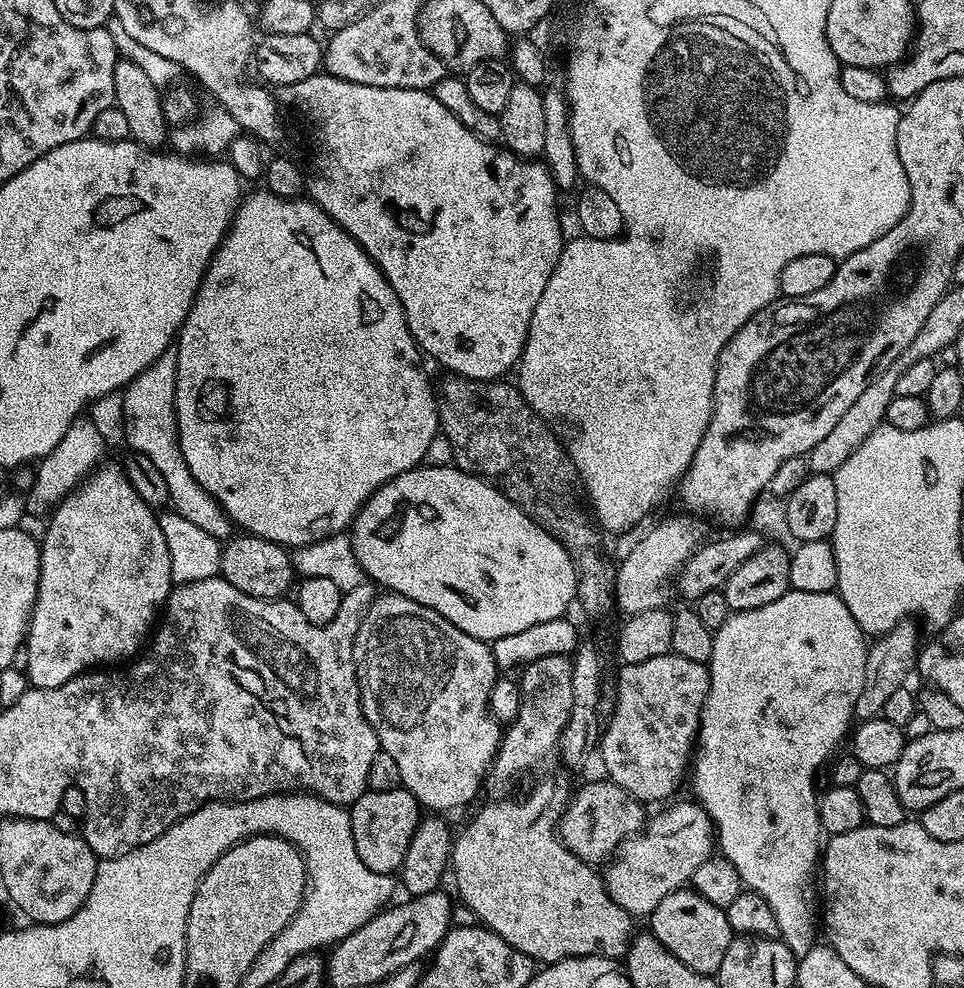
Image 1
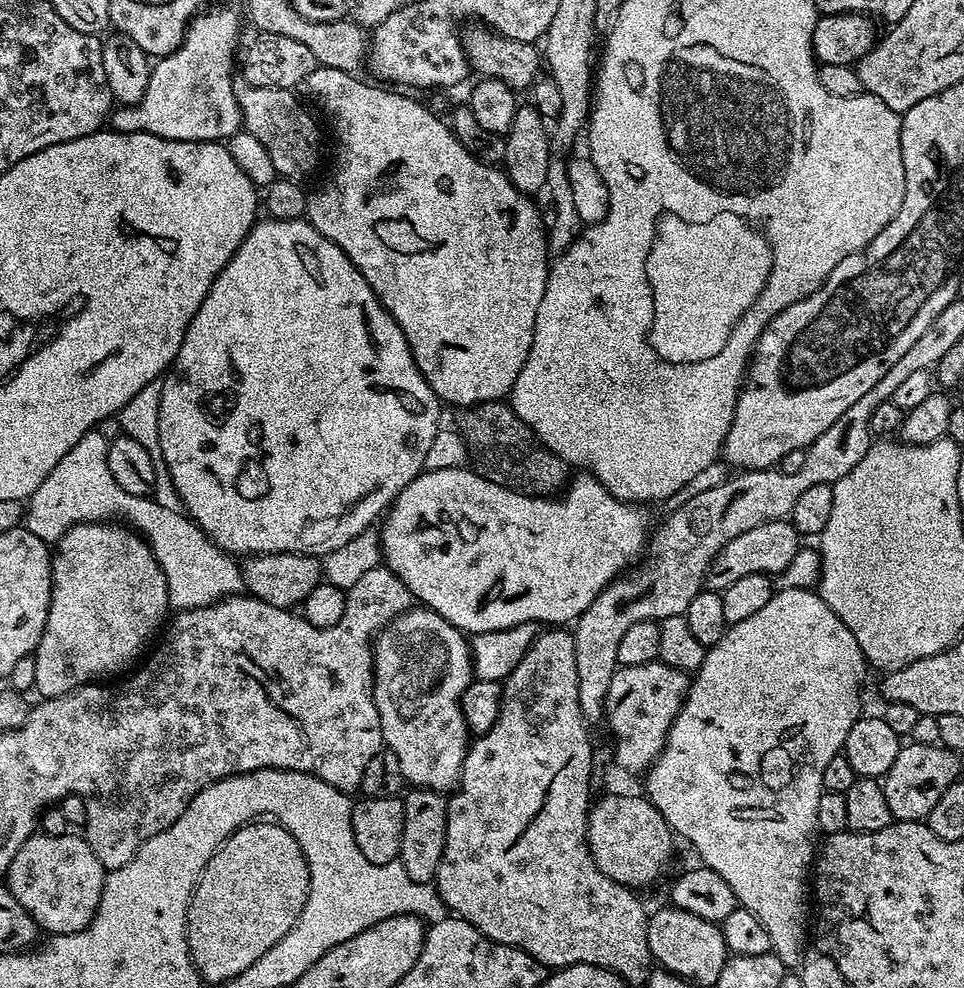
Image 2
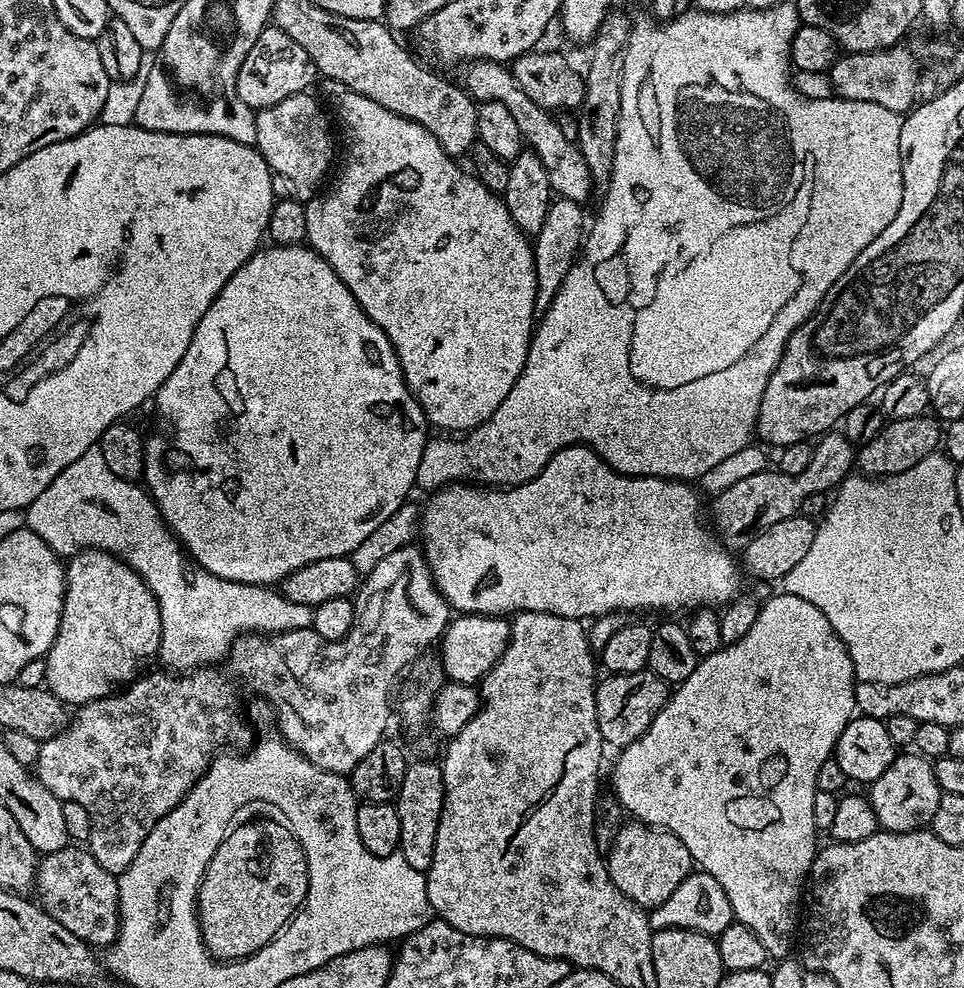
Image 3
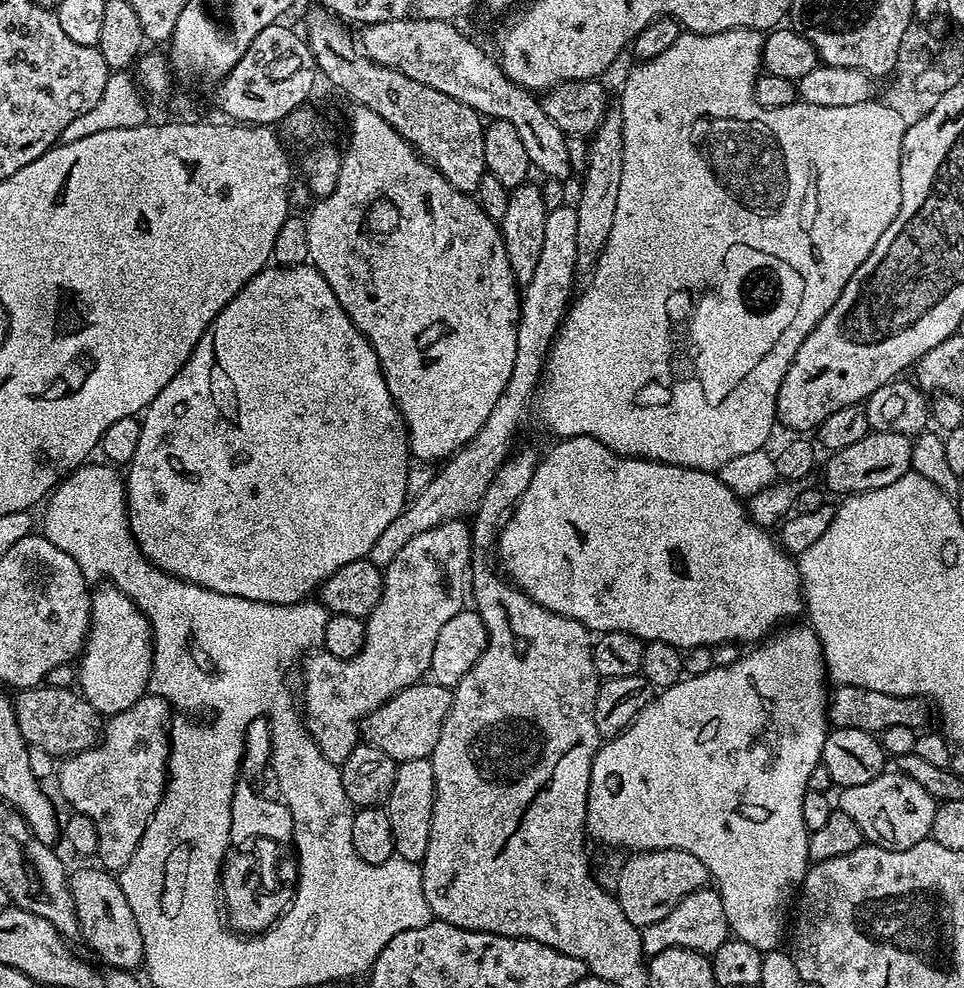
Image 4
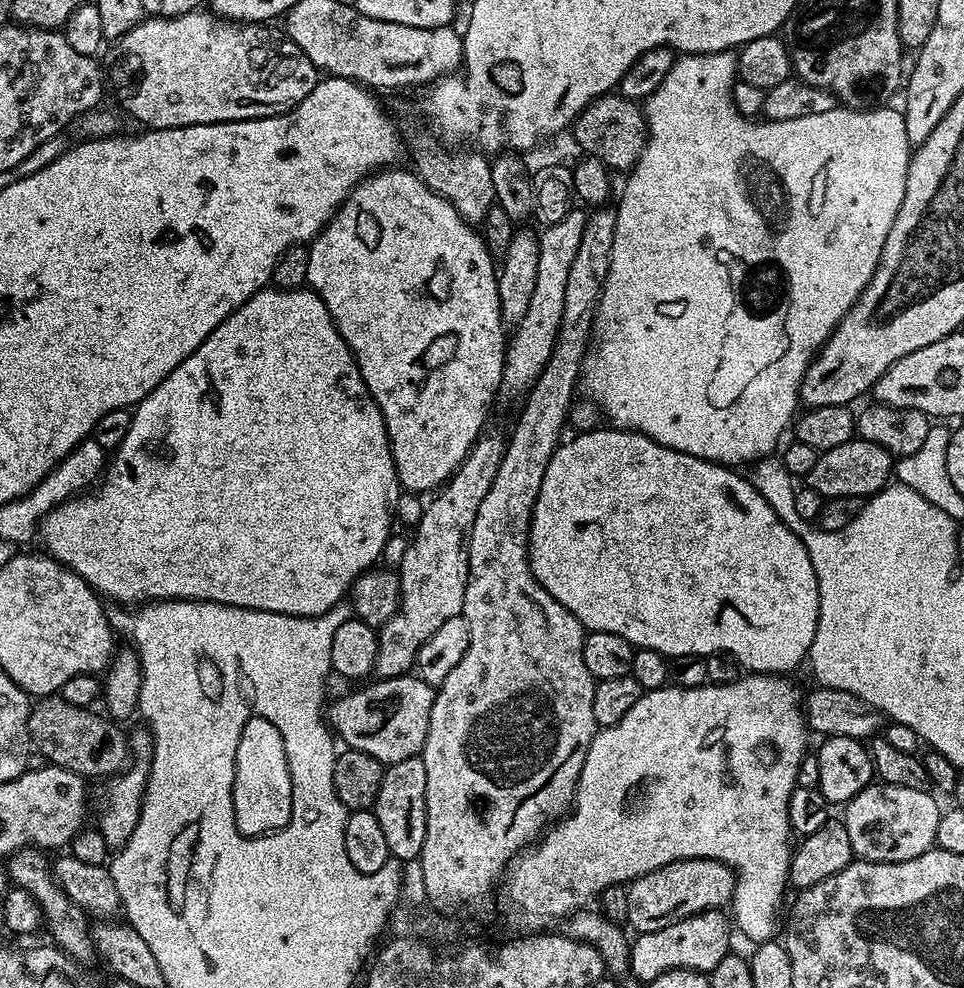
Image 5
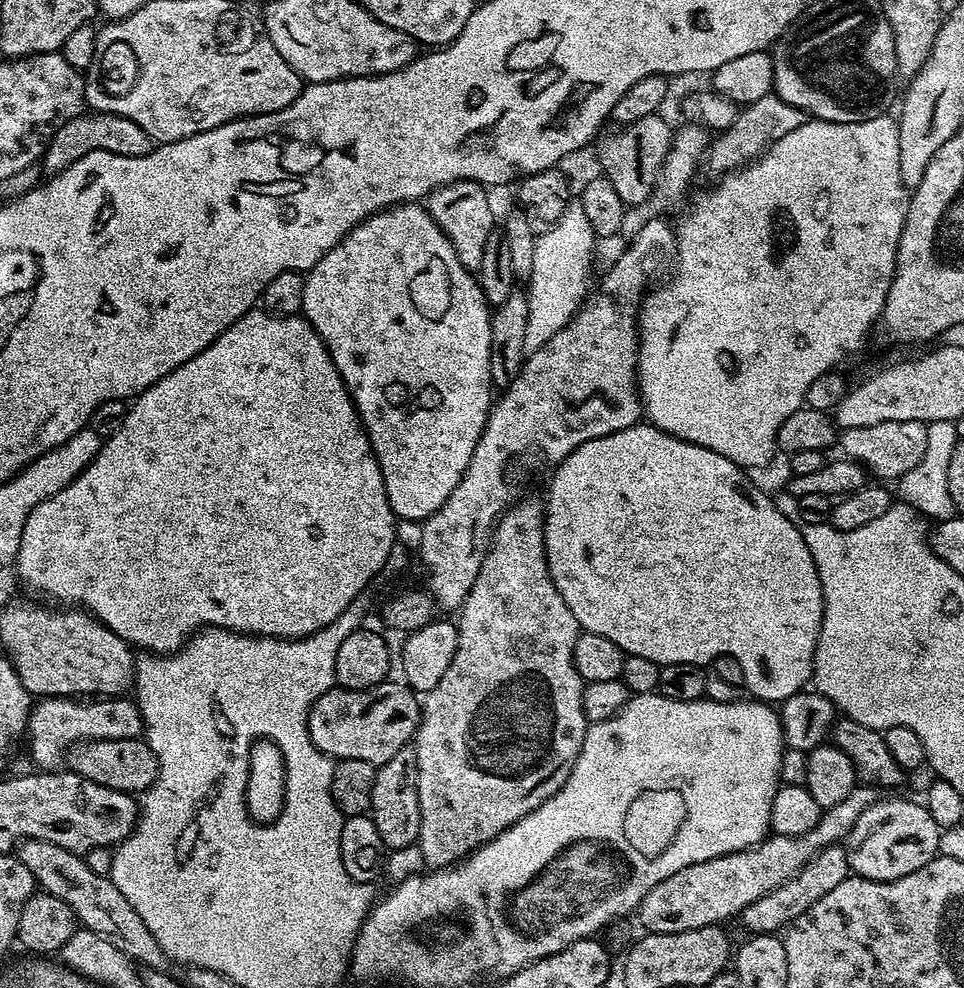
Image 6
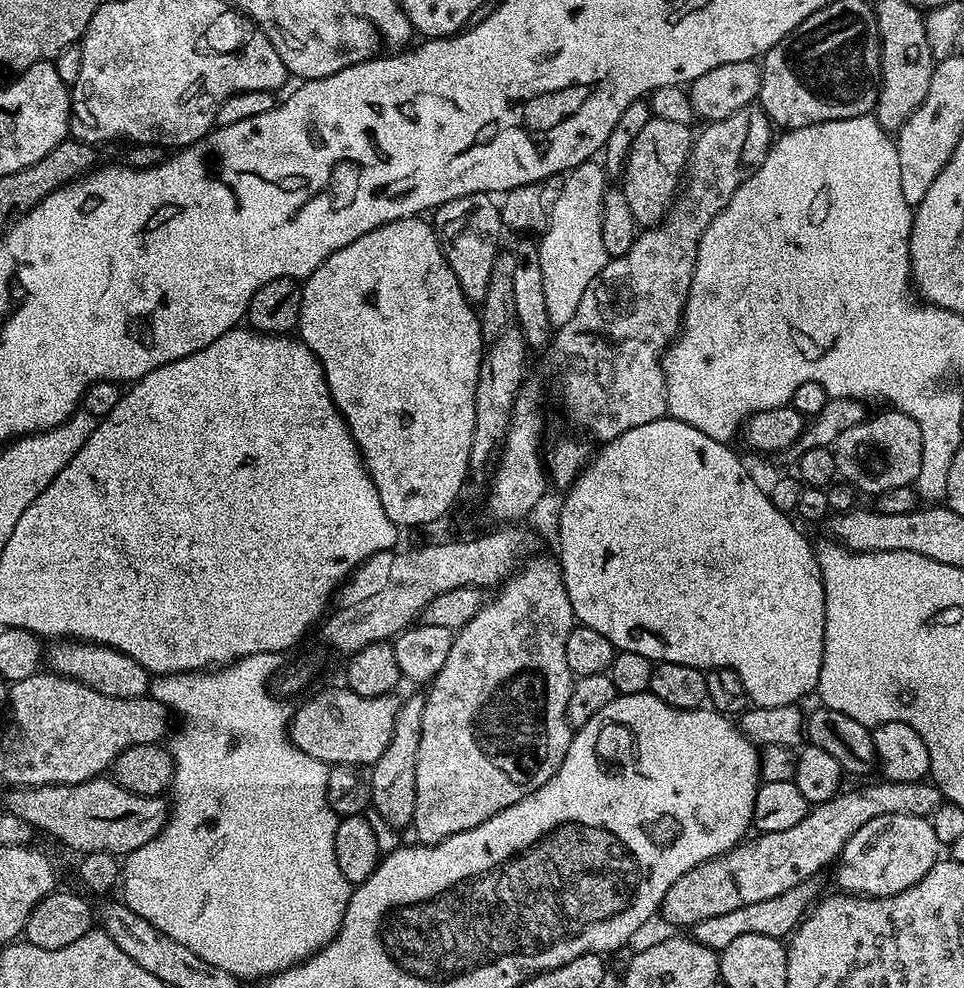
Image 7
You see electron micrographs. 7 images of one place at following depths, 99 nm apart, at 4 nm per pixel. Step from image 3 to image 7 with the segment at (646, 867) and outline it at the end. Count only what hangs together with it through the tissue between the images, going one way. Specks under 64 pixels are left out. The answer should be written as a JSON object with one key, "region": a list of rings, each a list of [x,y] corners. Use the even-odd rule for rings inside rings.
{"region":[[[879,782],[868,784],[857,792],[841,791],[825,804],[817,804],[790,830],[766,832],[723,852],[713,860],[694,866],[670,890],[660,904],[659,915],[665,916],[672,924],[691,926],[714,914],[730,914],[742,906],[754,902],[766,902],[766,898],[778,898],[794,886],[819,877],[824,867],[839,860],[840,852],[870,822],[870,818],[882,818],[882,814],[910,814],[911,816],[931,817],[939,810],[942,797],[940,789],[931,782]]]}

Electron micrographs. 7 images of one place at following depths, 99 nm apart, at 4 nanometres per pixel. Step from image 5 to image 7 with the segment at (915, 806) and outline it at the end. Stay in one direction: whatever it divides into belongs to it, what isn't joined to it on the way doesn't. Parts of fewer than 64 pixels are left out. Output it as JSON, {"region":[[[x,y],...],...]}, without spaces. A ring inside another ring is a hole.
{"region":[[[882,814],[882,818],[870,818],[870,822],[866,822],[866,826],[862,826],[862,830],[858,830],[858,834],[854,834],[854,838],[850,838],[850,842],[846,842],[846,846],[840,852],[839,860],[835,861],[836,868],[836,884],[841,893],[851,894],[853,896],[894,896],[904,890],[910,890],[923,876],[941,859],[942,845],[938,842],[938,838],[934,835],[934,826],[931,819],[927,816],[911,816],[910,814]]]}

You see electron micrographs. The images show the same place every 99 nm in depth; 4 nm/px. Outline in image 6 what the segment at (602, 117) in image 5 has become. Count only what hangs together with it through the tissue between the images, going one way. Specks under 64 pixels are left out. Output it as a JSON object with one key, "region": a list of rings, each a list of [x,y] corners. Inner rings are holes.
{"region":[[[655,114],[617,127],[617,132],[612,132],[609,136],[601,135],[595,145],[596,156],[604,167],[602,176],[610,180],[626,206],[643,205],[644,199],[652,191],[657,191],[660,172],[664,168],[668,151],[672,148],[674,135],[674,128],[671,128],[661,116]]]}

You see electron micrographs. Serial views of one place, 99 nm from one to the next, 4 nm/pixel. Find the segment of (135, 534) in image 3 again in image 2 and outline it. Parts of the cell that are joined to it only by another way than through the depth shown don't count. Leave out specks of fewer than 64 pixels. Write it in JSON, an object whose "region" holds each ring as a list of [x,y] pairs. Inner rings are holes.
{"region":[[[161,381],[148,383],[142,388],[117,415],[120,423],[120,431],[123,435],[133,438],[141,443],[150,454],[155,466],[155,490],[152,496],[131,496],[114,482],[114,474],[110,474],[110,466],[106,466],[106,454],[110,441],[102,436],[97,430],[86,433],[62,462],[50,470],[46,482],[38,486],[38,490],[30,497],[26,504],[26,527],[38,538],[45,542],[55,542],[62,534],[66,534],[75,524],[98,524],[101,521],[108,522],[115,518],[125,525],[131,526],[144,537],[145,542],[152,548],[154,558],[158,566],[166,574],[166,586],[168,587],[168,602],[173,609],[201,608],[217,604],[219,600],[225,600],[228,596],[234,596],[245,591],[244,579],[240,573],[240,564],[229,553],[208,539],[205,532],[192,521],[191,516],[183,512],[183,504],[174,484],[170,482],[169,471],[166,470],[162,458],[161,443],[158,440],[158,408],[161,405]]]}

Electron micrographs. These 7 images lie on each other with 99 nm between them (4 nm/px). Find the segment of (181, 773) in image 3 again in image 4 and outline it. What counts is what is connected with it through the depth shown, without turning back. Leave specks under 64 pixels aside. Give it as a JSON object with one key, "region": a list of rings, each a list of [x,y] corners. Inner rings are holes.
{"region":[[[146,694],[138,702],[134,702],[134,706],[130,706],[130,710],[122,710],[122,714],[107,717],[102,728],[102,735],[93,748],[87,748],[59,761],[60,769],[56,772],[56,784],[60,787],[60,796],[66,803],[72,804],[70,808],[73,813],[85,815],[90,818],[91,822],[94,822],[94,826],[97,828],[97,850],[94,856],[99,867],[106,872],[119,874],[126,866],[126,862],[130,862],[130,858],[134,858],[134,850],[138,850],[138,842],[142,838],[154,810],[158,810],[158,802],[162,802],[164,797],[164,786],[168,783],[168,745],[170,743],[170,715],[168,716],[168,712],[170,713],[170,705],[163,698]]]}

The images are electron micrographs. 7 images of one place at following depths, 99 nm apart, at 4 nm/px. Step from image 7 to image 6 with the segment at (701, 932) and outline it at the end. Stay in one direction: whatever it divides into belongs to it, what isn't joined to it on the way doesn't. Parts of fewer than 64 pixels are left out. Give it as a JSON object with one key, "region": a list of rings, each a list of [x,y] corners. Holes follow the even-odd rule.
{"region":[[[840,844],[826,846],[818,854],[814,854],[814,858],[810,858],[810,862],[806,862],[806,866],[802,866],[796,876],[789,878],[782,886],[770,890],[770,894],[758,898],[758,902],[746,906],[746,910],[738,917],[739,923],[744,923],[749,928],[747,931],[752,934],[779,933],[787,929],[793,920],[806,914],[806,910],[810,910],[810,906],[818,902],[818,898],[830,894],[830,890],[834,890],[834,886],[838,886],[838,882],[842,882],[849,875],[847,847]]]}

